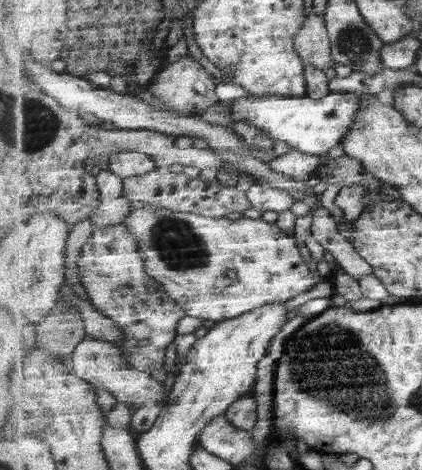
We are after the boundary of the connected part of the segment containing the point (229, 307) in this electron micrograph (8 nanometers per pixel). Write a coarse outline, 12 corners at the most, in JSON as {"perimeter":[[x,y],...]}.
{"perimeter":[[133,209],[160,298],[216,322],[327,278],[278,224]]}

